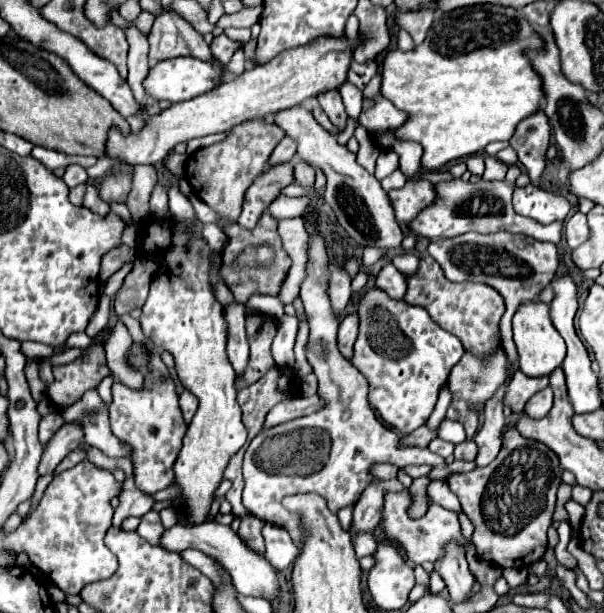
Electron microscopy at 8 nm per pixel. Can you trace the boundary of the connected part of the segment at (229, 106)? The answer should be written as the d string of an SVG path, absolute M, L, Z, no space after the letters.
M319 38L307 46L285 50L267 64L259 64L235 78L227 78L219 88L207 94L173 104L171 108L149 116L139 132L129 132L125 136L119 128L111 128L105 142L105 156L117 158L127 166L157 164L179 142L229 132L237 124L255 118L269 118L279 110L297 106L307 98L339 88L347 78L351 56L353 48L345 38Z

